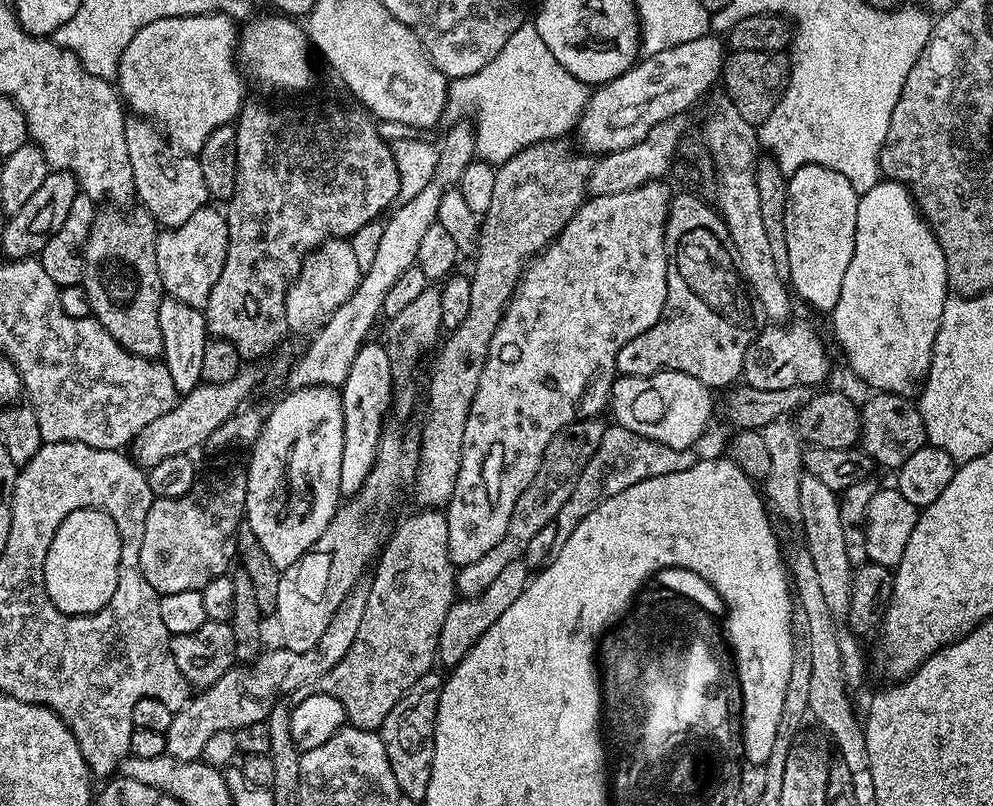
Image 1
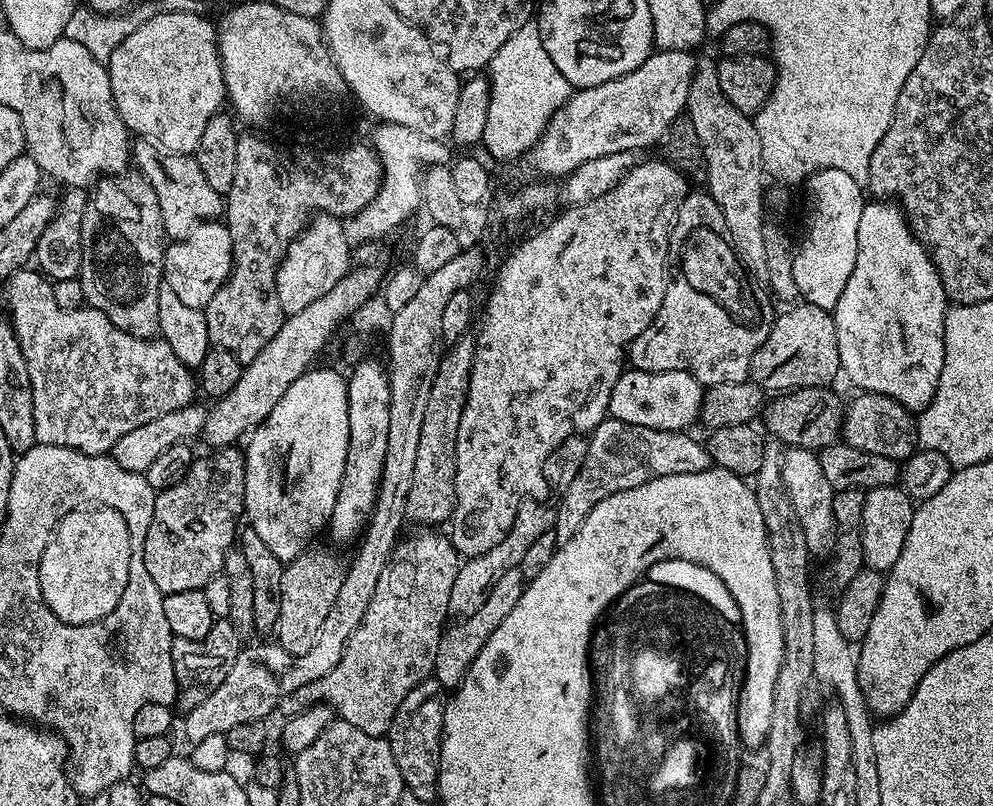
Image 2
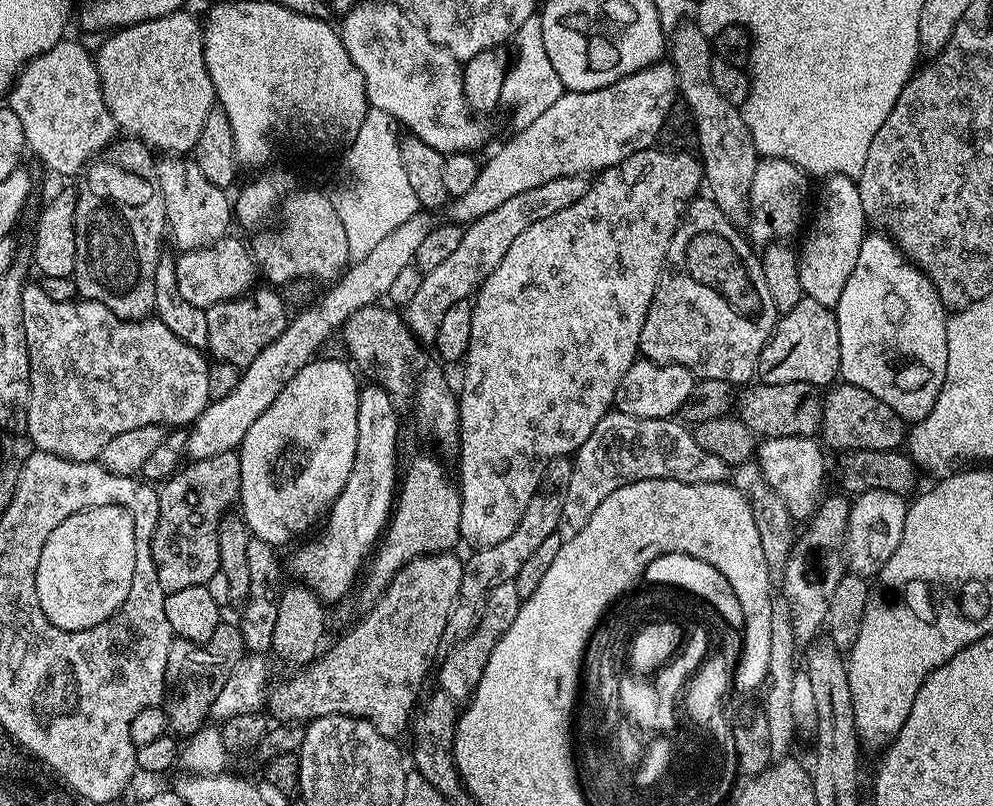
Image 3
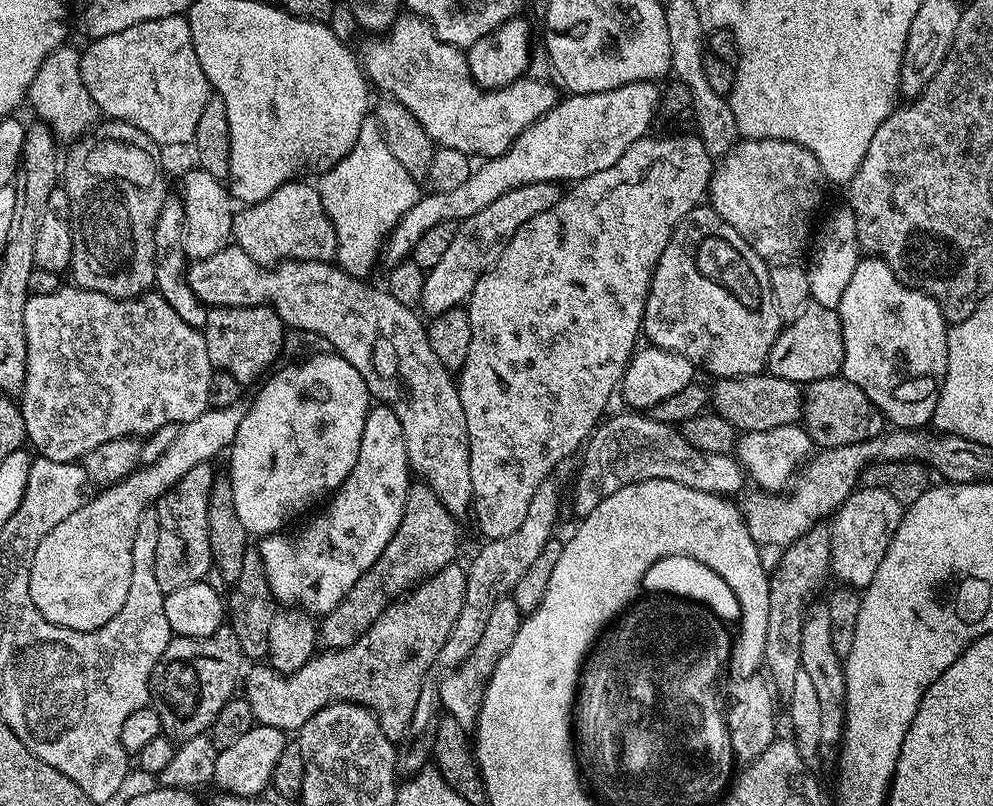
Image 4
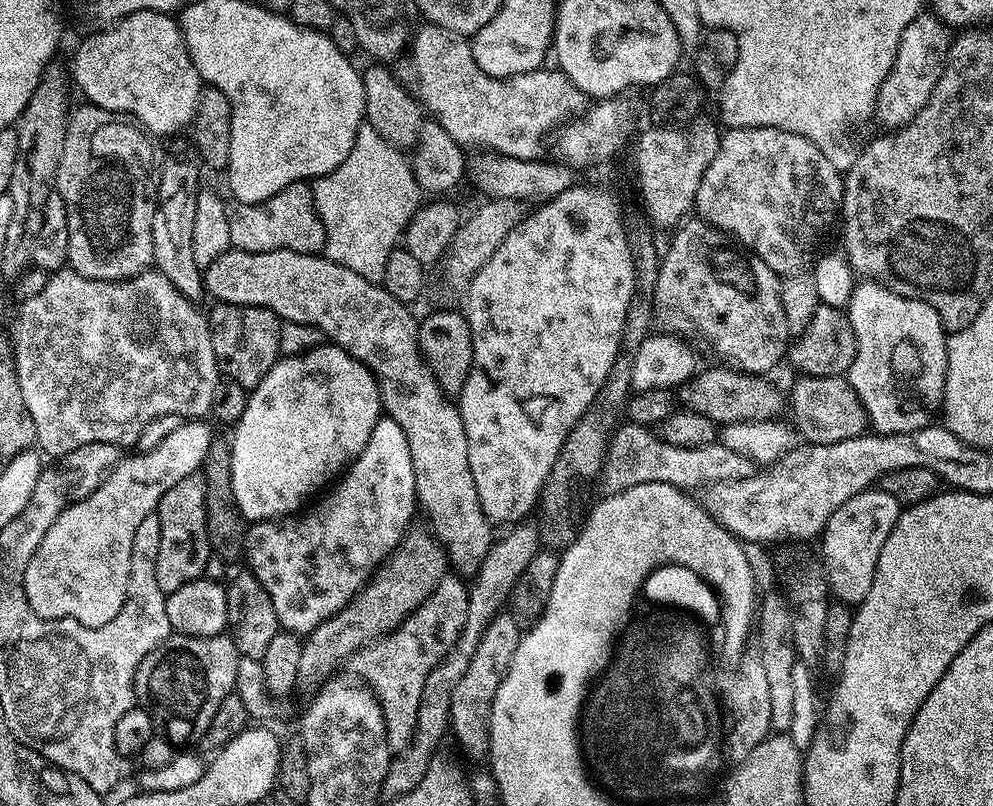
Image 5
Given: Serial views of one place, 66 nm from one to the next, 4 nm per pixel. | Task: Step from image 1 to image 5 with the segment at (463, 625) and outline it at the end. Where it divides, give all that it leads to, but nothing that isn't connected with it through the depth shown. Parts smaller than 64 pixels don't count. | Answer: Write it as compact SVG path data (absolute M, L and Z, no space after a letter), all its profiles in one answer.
M510 614L495 616L486 626L482 638L478 642L478 650L474 650L474 658L470 658L470 666L466 666L466 674L458 678L458 686L450 694L450 732L456 735L460 748L468 756L488 755L488 719L494 702L494 694L514 658L514 650L518 650L522 635L521 625Z

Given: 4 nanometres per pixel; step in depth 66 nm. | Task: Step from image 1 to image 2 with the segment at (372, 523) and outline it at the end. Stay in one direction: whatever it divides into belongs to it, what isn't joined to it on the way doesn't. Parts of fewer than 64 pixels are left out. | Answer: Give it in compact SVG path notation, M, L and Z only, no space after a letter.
M305 550L291 561L280 583L282 610L278 614L274 640L289 656L301 656L314 646L314 638L318 638L318 630L322 630L322 622L326 622L326 614L330 614L330 606L334 606L334 597L342 590L344 581L345 561L340 561L332 552L312 551Z

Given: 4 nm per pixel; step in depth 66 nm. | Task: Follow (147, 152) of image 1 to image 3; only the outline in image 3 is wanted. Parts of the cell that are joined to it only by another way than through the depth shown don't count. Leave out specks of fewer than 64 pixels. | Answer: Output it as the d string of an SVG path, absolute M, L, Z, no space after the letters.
M164 158L154 168L154 179L160 185L162 198L164 199L164 219L170 240L177 244L180 252L193 252L195 248L209 248L219 240L229 235L228 227L234 221L234 204L229 193L225 189L214 186L214 182L208 181L202 170L198 170L195 159L192 158Z

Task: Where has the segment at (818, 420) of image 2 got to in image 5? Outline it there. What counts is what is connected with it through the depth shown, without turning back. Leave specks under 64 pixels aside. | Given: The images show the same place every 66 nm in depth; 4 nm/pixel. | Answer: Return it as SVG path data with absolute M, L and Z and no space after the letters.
M723 366L724 368L704 368L701 367L699 371L697 371L695 376L691 376L687 381L685 381L684 384L679 385L678 388L678 400L681 405L685 409L688 409L690 411L696 411L698 414L705 415L706 418L710 418L713 420L713 422L717 426L723 426L725 424L733 424L734 421L736 422L746 422L747 420L775 420L777 417L779 417L781 414L780 411L785 411L786 408L786 396L784 393L784 396L782 393L779 392L778 389L775 388L774 385L771 384L770 381L768 381L768 378L765 378L763 375L760 374L753 374L750 372L741 372L737 370L735 367L732 366Z

